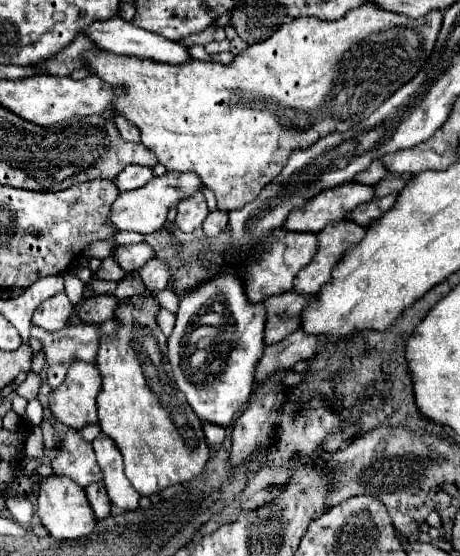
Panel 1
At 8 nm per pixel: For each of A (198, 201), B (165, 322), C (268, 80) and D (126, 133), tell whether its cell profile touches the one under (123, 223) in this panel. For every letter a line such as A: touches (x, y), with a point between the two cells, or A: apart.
A: touches (188, 196)
B: apart
C: touches (189, 171)
D: apart

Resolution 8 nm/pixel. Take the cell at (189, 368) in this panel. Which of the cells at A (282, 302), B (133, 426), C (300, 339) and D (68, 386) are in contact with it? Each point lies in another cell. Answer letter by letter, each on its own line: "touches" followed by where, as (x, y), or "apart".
A: touches (265, 323)
B: touches (177, 385)
C: touches (257, 364)
D: apart

